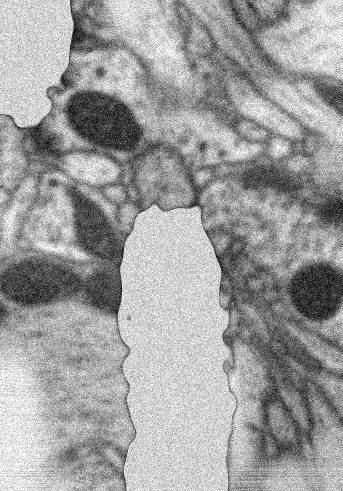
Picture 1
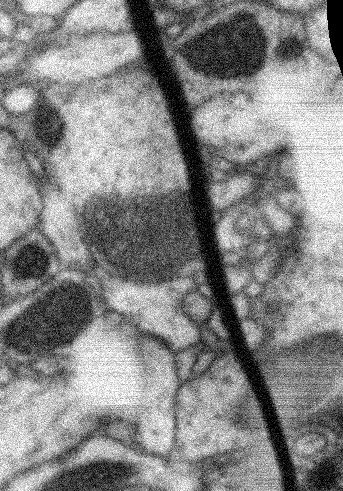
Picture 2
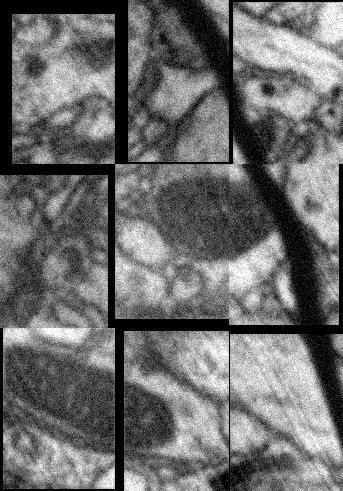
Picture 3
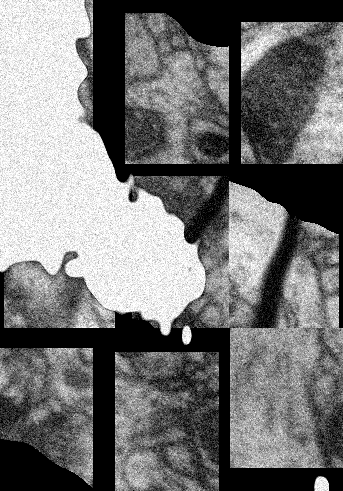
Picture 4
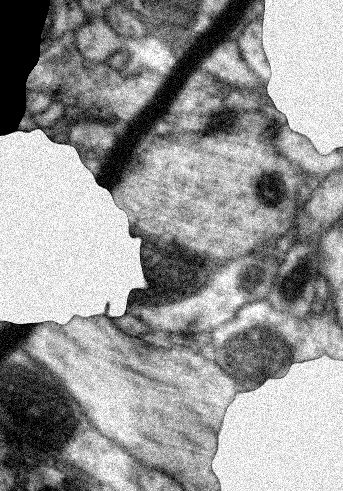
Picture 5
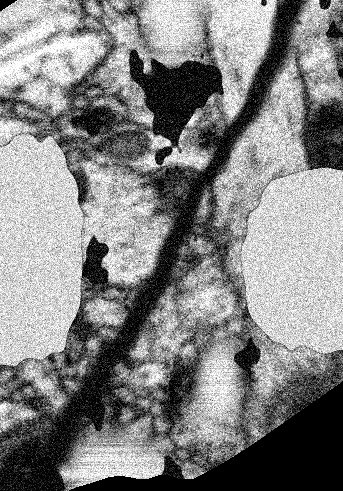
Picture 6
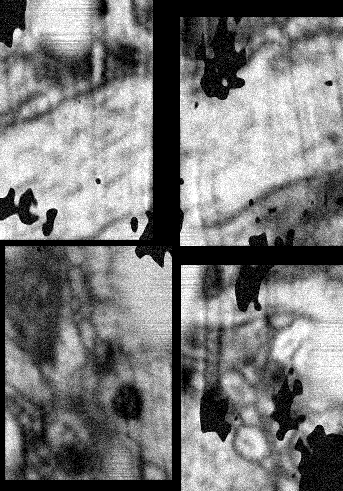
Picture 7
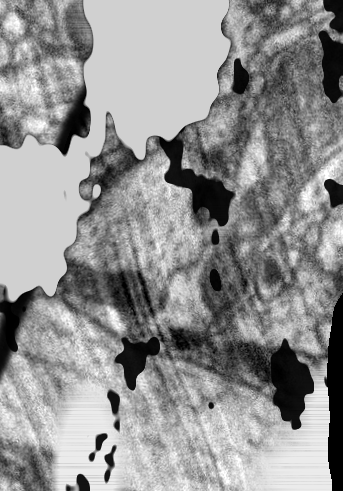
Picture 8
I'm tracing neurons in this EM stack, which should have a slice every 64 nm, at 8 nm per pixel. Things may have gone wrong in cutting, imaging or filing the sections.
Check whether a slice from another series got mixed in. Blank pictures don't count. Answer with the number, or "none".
1

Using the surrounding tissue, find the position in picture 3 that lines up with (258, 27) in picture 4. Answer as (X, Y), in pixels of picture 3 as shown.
(278, 257)

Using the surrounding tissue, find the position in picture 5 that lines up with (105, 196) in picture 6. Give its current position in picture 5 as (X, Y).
(231, 211)

